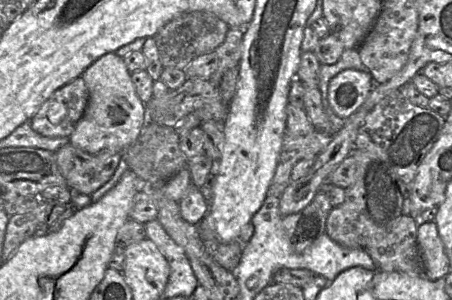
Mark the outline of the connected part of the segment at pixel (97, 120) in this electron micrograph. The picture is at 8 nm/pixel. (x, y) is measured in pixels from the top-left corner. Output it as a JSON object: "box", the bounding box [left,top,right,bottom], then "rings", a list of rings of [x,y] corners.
{"box":[69,53,146,154],"rings":[[[107,53],[94,61],[81,77],[88,87],[89,101],[69,143],[90,154],[124,152],[145,127],[146,112],[146,104],[137,95],[124,59],[116,53]]]}

